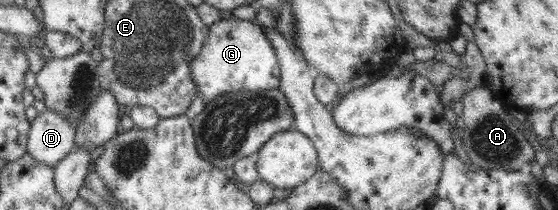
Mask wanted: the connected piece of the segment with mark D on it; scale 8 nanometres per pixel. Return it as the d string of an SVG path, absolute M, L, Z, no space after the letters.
M52 109L44 110L33 119L28 133L26 150L39 163L46 163L55 167L58 161L61 161L75 147L76 128L73 127L68 119Z

